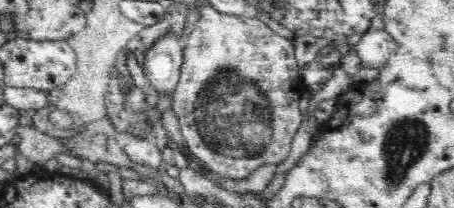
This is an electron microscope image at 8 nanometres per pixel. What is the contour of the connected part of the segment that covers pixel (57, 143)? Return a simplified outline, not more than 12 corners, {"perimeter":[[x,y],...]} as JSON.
{"perimeter":[[19,126],[19,150],[36,166],[60,154],[76,157],[64,140]]}

